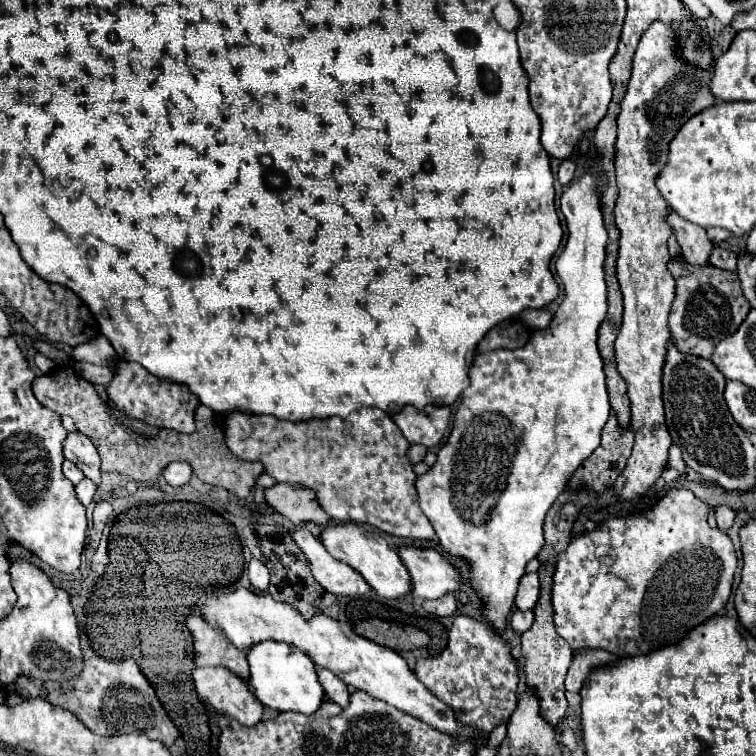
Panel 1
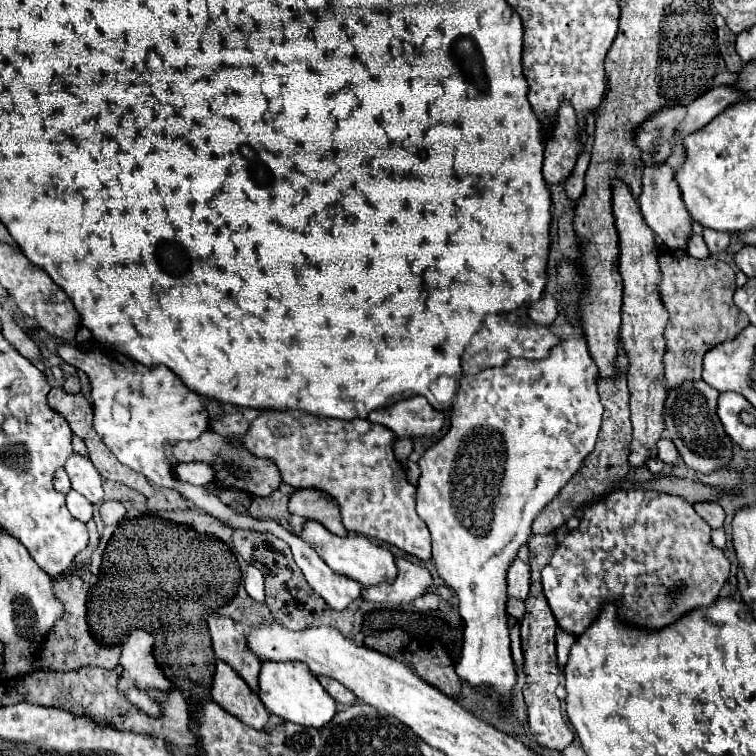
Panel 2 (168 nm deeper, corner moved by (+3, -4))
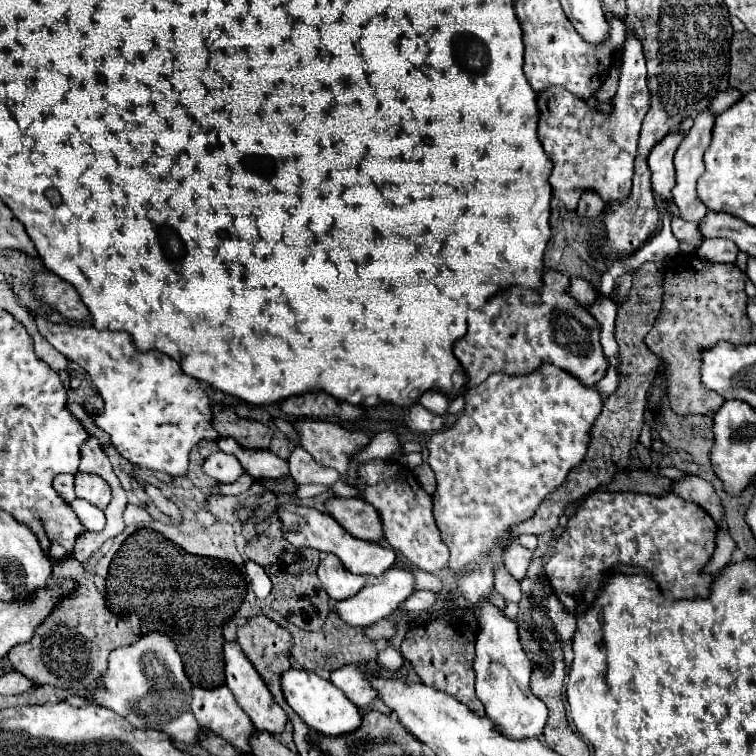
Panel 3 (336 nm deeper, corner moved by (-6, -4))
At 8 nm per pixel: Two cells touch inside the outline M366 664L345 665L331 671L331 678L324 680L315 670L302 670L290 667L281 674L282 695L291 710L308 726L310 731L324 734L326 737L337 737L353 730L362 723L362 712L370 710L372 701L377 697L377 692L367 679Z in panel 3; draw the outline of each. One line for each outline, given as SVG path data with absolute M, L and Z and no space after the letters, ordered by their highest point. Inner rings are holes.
M366 664L345 665L331 671L329 679L336 688L339 688L346 695L348 700L362 711L370 710L372 701L377 697L377 692L369 684L367 679Z
M290 667L289 670L282 672L282 695L284 695L288 707L300 716L310 731L324 734L326 737L353 733L353 730L357 730L362 723L363 711L348 700L346 695L330 680L324 680L314 671Z

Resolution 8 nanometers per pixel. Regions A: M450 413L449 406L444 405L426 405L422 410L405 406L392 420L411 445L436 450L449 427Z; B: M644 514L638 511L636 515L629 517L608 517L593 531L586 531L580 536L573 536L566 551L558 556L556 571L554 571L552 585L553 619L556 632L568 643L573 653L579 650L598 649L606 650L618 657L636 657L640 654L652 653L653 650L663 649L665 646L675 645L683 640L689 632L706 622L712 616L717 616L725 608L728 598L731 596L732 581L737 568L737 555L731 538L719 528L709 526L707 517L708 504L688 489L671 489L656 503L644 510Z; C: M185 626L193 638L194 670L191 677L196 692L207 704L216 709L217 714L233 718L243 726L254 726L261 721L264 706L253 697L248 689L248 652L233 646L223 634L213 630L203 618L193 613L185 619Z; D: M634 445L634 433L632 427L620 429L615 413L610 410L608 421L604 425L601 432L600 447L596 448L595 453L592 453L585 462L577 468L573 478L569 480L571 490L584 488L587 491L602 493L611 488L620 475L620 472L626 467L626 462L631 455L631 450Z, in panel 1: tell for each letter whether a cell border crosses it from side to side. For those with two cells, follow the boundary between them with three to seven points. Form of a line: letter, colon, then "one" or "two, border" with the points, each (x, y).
A: one
B: one
C: two, border (195, 667), (221, 665), (246, 681)
D: one

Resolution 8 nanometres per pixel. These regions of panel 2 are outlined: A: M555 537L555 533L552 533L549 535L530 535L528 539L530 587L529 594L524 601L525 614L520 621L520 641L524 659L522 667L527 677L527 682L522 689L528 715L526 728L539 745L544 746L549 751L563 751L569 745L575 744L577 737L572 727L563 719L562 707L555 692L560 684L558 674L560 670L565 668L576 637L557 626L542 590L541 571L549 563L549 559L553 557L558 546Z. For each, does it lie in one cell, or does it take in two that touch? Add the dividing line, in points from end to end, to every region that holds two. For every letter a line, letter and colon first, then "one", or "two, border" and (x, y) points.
A: two, border (557, 626), (554, 637), (559, 670)

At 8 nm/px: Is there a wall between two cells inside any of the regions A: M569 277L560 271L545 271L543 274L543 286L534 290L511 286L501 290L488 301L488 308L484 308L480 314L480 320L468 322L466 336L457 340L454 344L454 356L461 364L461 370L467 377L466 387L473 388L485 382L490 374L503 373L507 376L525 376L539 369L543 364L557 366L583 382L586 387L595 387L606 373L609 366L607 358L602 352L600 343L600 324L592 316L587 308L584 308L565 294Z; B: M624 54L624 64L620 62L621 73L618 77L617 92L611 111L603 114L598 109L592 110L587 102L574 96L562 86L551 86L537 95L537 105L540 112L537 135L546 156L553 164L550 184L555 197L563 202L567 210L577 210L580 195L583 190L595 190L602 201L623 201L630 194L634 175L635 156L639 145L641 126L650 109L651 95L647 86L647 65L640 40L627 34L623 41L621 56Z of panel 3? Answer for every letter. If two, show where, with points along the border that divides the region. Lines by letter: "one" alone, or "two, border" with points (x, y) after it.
A: one
B: one

